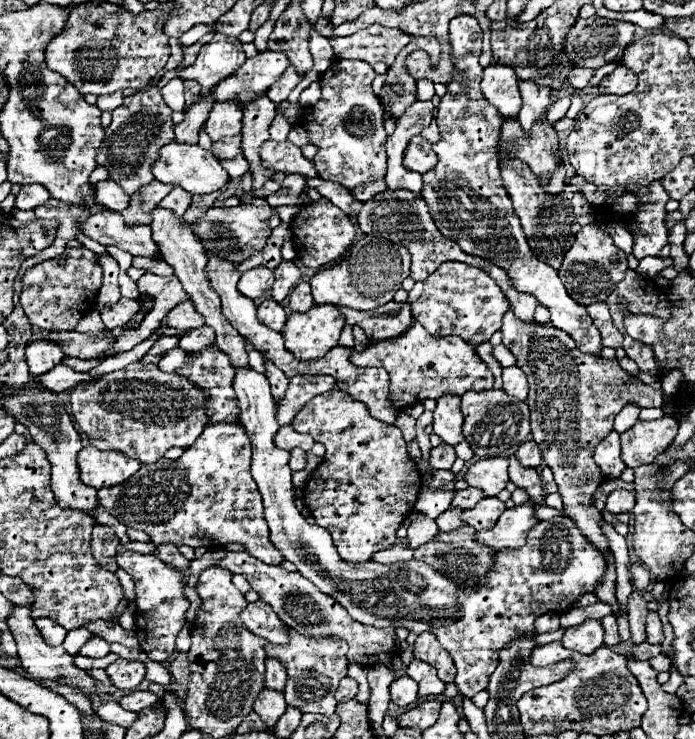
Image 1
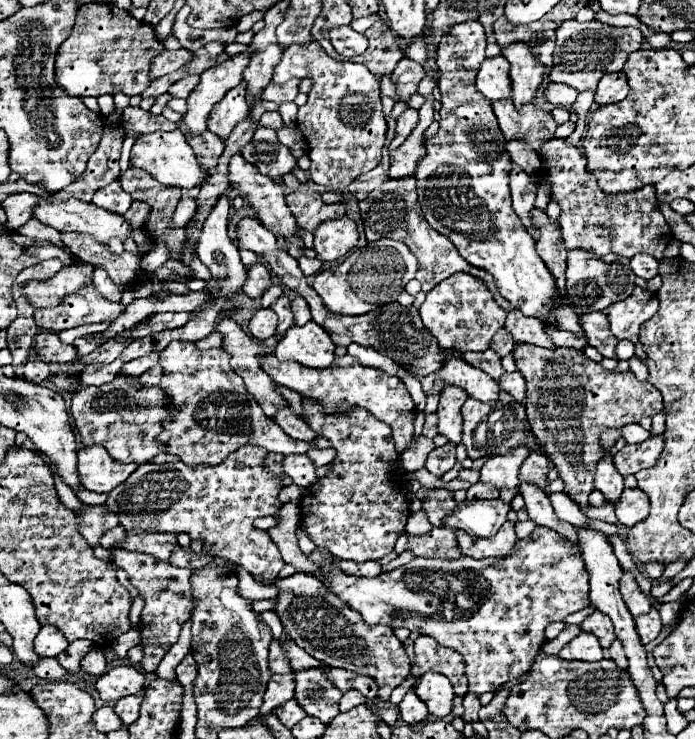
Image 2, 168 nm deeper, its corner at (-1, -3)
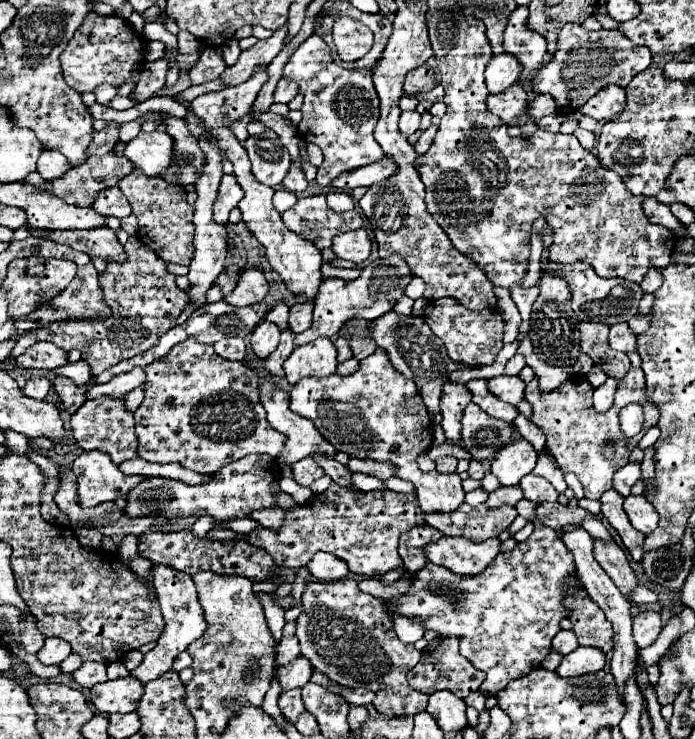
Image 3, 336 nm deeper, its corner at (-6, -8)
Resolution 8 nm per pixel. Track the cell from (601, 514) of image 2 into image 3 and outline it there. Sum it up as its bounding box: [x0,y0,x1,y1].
[536,503,592,531]

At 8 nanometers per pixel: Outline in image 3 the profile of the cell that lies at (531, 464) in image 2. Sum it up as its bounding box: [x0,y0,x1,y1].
[520,475,558,503]

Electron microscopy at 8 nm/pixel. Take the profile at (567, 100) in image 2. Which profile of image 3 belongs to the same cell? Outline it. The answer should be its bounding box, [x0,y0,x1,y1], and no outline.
[528,95,556,119]

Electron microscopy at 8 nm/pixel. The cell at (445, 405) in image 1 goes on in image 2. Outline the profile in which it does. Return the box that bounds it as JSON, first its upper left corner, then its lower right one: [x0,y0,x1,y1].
[437,386,467,444]

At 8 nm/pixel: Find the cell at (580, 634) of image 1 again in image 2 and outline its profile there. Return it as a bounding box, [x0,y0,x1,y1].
[559,632,603,662]

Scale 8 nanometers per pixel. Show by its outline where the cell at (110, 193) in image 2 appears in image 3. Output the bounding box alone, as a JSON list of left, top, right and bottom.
[92,187,132,219]

